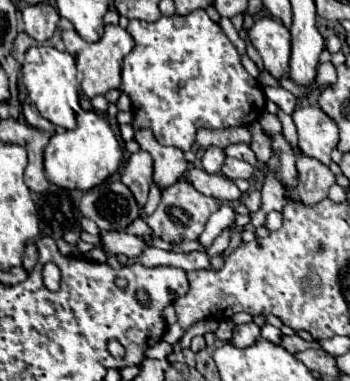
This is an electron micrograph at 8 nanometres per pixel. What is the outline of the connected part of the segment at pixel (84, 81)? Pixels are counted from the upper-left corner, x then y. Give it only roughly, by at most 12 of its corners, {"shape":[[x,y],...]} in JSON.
{"shape":[[105,25],[95,43],[75,29],[63,43],[75,57],[89,99],[119,89],[123,57],[133,37]]}

